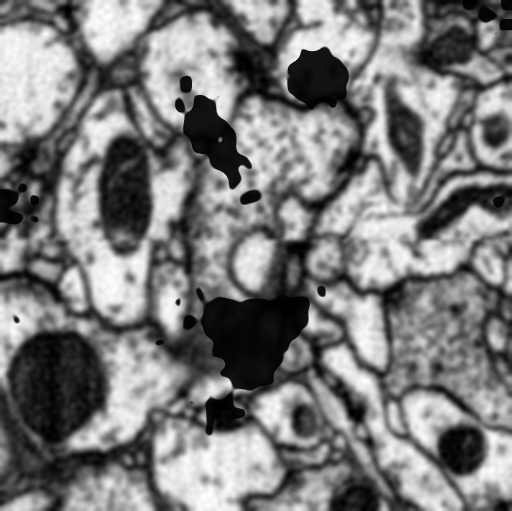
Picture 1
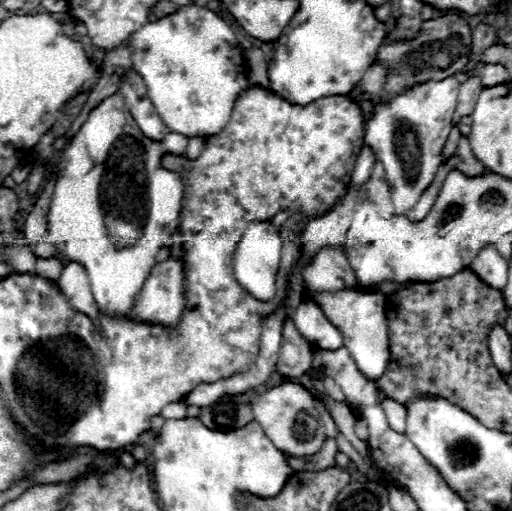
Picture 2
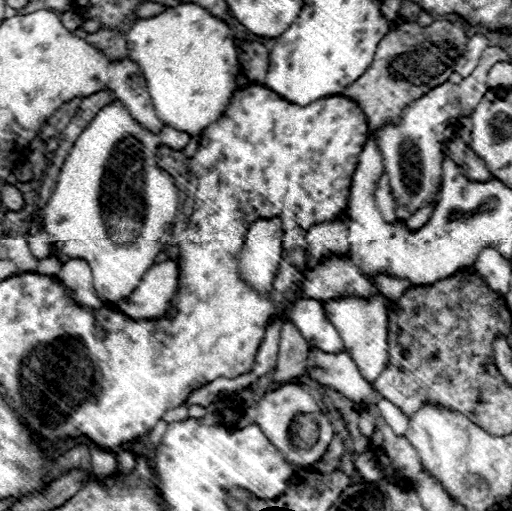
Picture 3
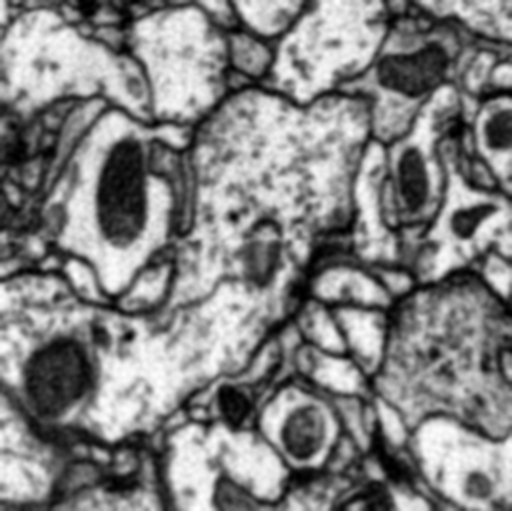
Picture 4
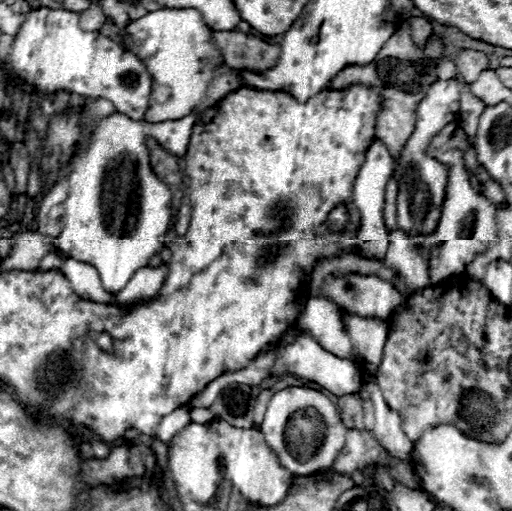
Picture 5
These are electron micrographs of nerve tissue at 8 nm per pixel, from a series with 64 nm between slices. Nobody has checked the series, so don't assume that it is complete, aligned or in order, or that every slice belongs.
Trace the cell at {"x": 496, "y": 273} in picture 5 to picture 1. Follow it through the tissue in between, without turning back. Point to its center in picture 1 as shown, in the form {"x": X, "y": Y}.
{"x": 487, "y": 263}

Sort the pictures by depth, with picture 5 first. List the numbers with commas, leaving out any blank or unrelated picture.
5, 4, 3, 2, 1

